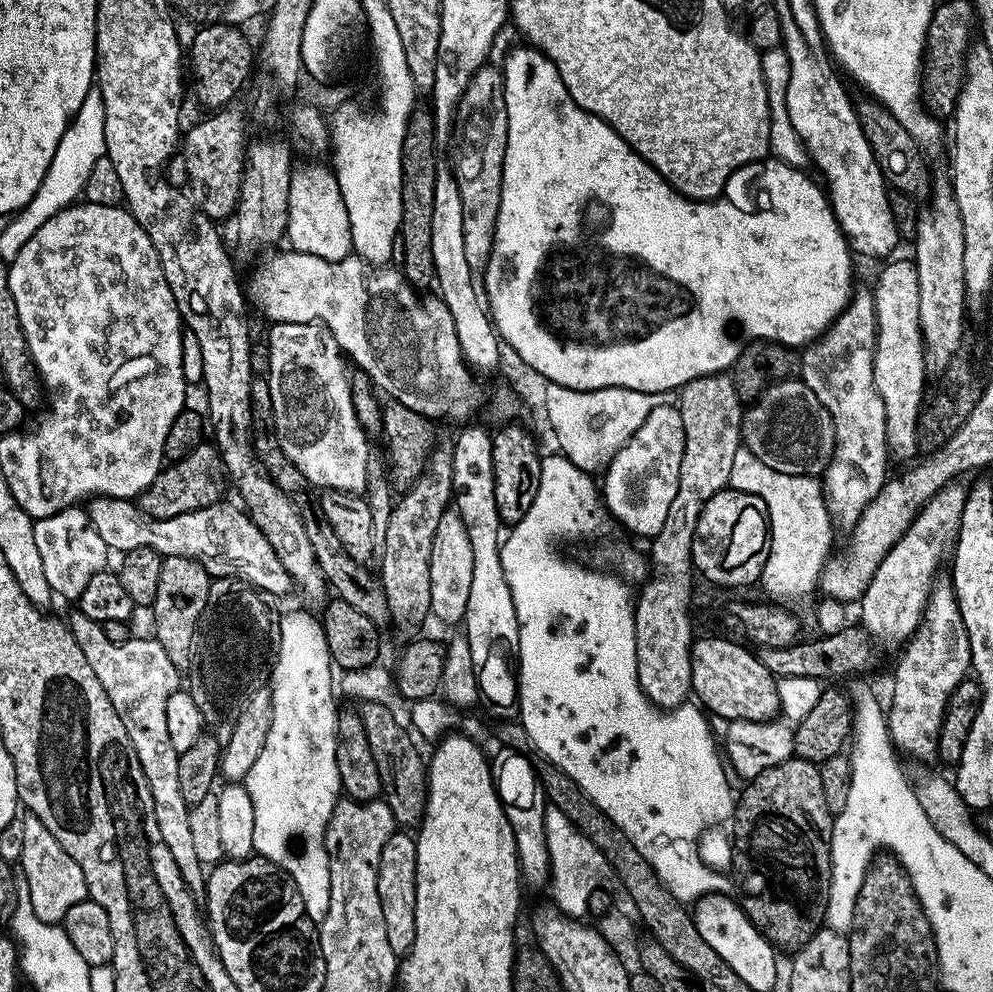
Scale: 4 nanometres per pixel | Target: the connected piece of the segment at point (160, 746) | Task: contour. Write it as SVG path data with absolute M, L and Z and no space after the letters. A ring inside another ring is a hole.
M79 610L67 617L66 623L72 630L73 638L82 646L82 654L86 654L86 662L90 662L90 670L98 674L98 682L102 682L102 690L106 690L111 705L118 713L118 718L130 735L131 745L138 755L139 765L146 775L150 786L150 798L154 801L154 819L158 822L158 831L162 833L162 842L166 842L166 850L174 857L174 862L191 890L192 895L200 898L206 892L206 868L200 863L198 853L194 850L194 837L190 831L189 804L182 796L178 783L179 752L171 745L170 730L167 729L166 702L170 694L181 691L181 669L170 662L170 654L162 650L155 638L139 640L133 638L122 642L110 642L106 638L103 624L86 618Z

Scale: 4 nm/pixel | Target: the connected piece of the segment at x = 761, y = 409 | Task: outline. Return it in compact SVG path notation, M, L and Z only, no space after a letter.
M799 378L791 380L779 380L777 384L772 384L760 396L760 399L753 400L747 405L743 413L742 444L748 448L754 457L766 463L771 469L781 471L790 475L806 475L813 477L823 477L824 471L828 469L828 463L832 461L834 446L836 445L836 435L830 414L822 402L810 390L804 381Z

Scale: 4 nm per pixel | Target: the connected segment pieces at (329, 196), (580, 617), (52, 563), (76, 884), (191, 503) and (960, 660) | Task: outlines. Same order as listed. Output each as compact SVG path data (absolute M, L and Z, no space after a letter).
M300 168L292 173L290 182L290 206L288 207L288 231L286 240L293 252L314 254L327 260L344 260L353 251L350 234L350 214L346 212L346 202L340 193L335 171L328 168Z
M563 454L555 455L541 459L534 506L526 510L526 518L511 525L512 533L503 537L500 546L502 570L512 591L520 627L518 721L532 740L533 749L570 774L577 786L620 827L622 834L634 842L638 854L650 862L657 878L675 889L678 862L686 850L682 841L692 837L692 832L706 822L733 815L734 792L732 796L729 773L717 737L712 737L709 717L695 703L685 702L678 708L661 711L641 690L635 660L634 592L628 589L631 587L615 574L595 572L572 560L563 560L548 545L551 540L596 536L604 528L604 516L606 520L597 481L595 484L589 473L574 466Z
M83 507L64 508L58 514L50 514L34 523L34 542L38 545L38 554L42 557L42 570L46 570L46 582L50 582L53 593L64 600L79 601L82 590L86 590L86 582L94 574L105 571L104 564L110 557L110 549L102 538L98 538L98 530L90 522L87 511Z
M30 811L22 816L22 854L18 861L19 871L26 874L26 886L30 886L30 903L34 906L34 914L42 918L42 922L59 925L64 919L66 910L88 896L86 878L82 878L82 866L58 846L58 838L38 822L38 818Z
M205 442L198 445L186 459L161 467L152 485L139 496L138 503L143 512L156 520L174 518L178 514L196 512L211 504L221 503L224 480L226 484L226 473L220 453L215 443Z
M940 578L932 585L928 605L924 607L924 619L900 654L892 676L892 705L886 708L888 735L900 752L916 760L928 760L935 754L936 743L940 740L948 699L953 699L955 688L969 675L972 666L970 642L951 579Z

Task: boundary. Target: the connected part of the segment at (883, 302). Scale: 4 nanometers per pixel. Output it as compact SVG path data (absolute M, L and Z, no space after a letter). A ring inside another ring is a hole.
M911 260L889 261L880 272L873 287L876 314L876 353L874 354L874 382L886 412L886 438L893 457L911 461L918 452L918 425L924 392L924 339L920 333L918 314L918 276Z

